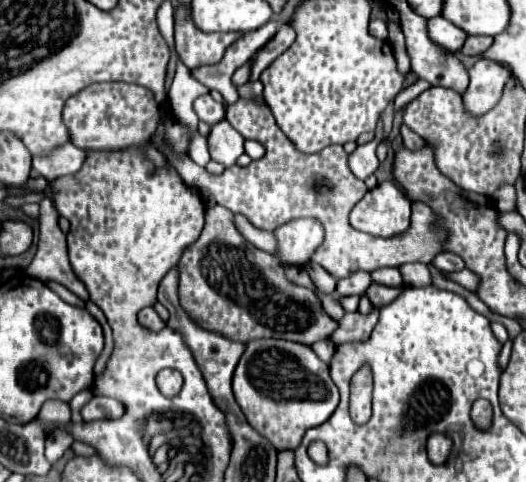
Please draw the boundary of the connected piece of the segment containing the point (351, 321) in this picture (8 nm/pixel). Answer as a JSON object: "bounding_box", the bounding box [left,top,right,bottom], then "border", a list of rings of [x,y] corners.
{"bounding_box":[331,309,379,345],"border":[[[373,309],[373,313],[369,313],[369,315],[361,315],[359,311],[345,313],[343,319],[339,321],[339,329],[331,335],[331,341],[335,345],[367,341],[367,337],[371,335],[371,331],[377,323],[377,317],[379,317],[377,309]]]}

